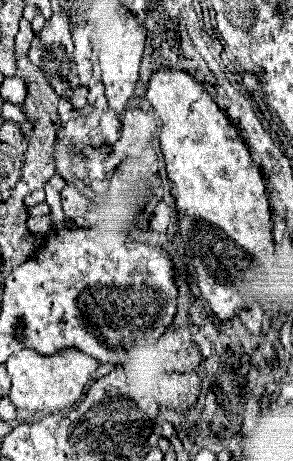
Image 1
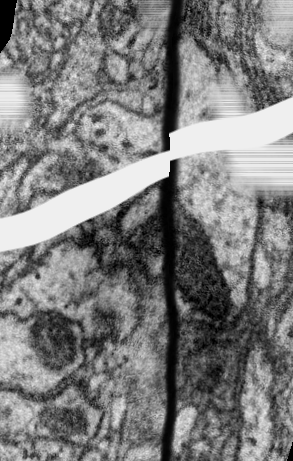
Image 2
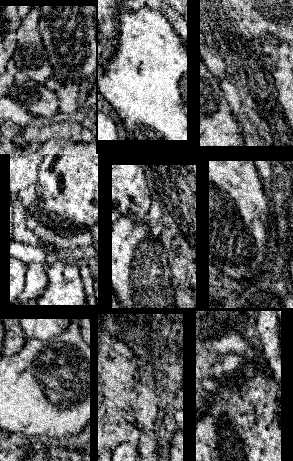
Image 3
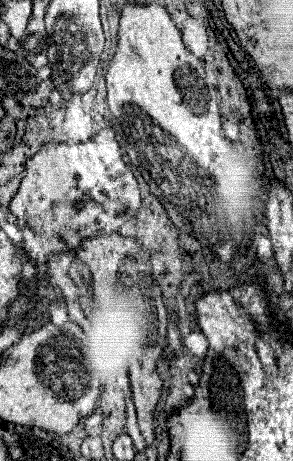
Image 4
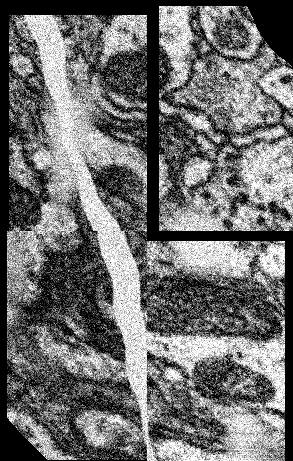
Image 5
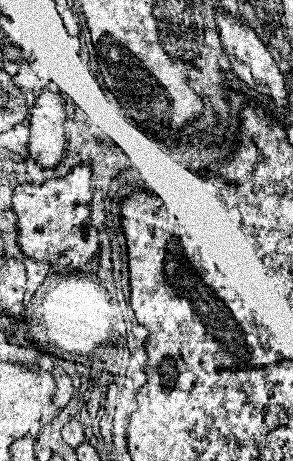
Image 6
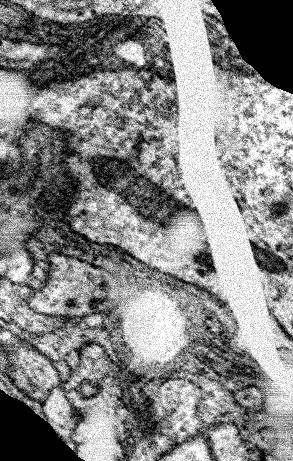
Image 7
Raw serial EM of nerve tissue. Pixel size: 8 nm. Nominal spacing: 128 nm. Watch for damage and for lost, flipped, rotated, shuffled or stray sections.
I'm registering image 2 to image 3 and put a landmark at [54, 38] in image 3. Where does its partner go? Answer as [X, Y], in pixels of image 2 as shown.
[135, 3]

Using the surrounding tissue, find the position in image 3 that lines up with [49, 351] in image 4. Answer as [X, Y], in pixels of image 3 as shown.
[44, 364]

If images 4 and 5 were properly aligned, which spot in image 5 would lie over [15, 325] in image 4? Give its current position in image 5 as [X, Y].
[209, 75]

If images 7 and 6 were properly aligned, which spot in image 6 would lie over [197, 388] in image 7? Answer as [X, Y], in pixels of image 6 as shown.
[57, 386]

